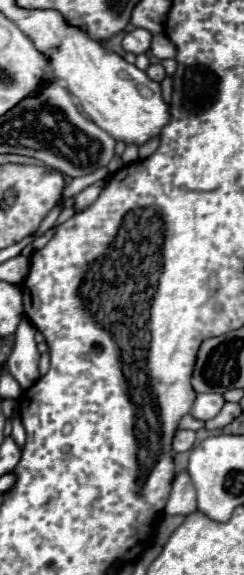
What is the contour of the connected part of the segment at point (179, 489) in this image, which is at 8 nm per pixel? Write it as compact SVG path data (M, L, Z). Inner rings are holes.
M182 471L176 475L172 483L170 499L164 507L164 513L166 515L190 515L194 511L196 511L196 491L194 491L190 475Z

